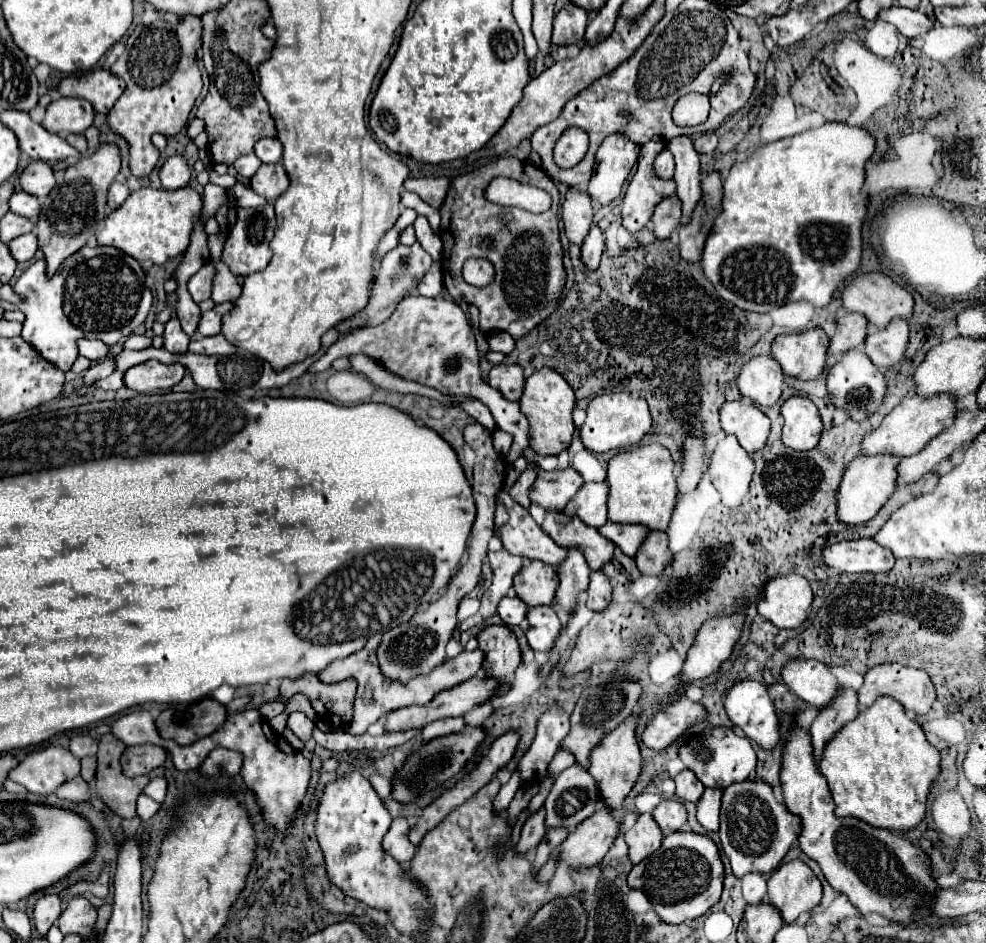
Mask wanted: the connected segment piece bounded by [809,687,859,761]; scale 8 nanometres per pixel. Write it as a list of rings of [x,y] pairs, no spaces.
[[[841,687],[839,695],[825,705],[825,709],[819,709],[809,733],[811,733],[811,741],[813,741],[813,753],[815,759],[819,761],[825,743],[851,719],[855,719],[855,715],[859,713],[857,709],[857,695],[853,689]]]

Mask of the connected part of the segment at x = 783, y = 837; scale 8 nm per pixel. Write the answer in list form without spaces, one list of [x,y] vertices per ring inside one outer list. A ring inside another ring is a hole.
[[[747,779],[743,783],[733,783],[723,791],[719,835],[721,847],[731,863],[735,877],[743,877],[751,871],[769,873],[779,867],[785,853],[797,841],[799,831],[801,819],[791,815],[787,807],[775,799],[769,783],[759,779]]]

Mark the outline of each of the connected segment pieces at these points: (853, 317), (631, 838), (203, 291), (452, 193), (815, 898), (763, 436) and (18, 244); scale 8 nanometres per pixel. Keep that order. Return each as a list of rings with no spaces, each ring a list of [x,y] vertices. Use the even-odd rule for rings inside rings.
[[[847,313],[837,319],[837,331],[829,341],[829,353],[841,357],[853,347],[861,347],[867,335],[867,321],[859,313]]]
[[[643,813],[637,817],[635,825],[625,833],[625,841],[629,845],[629,859],[633,865],[641,863],[647,855],[657,851],[663,841],[663,833],[653,821],[651,815]]]
[[[211,261],[205,263],[205,267],[202,267],[191,279],[189,279],[189,293],[191,293],[191,299],[195,303],[201,303],[205,299],[211,299],[212,293],[212,281],[215,274],[215,267]]]
[[[505,155],[499,159],[489,161],[487,165],[481,165],[473,171],[467,171],[463,175],[457,175],[451,179],[449,191],[445,195],[445,201],[439,209],[441,213],[441,227],[439,227],[439,237],[443,241],[443,259],[441,259],[441,267],[443,267],[443,283],[445,289],[449,291],[449,295],[463,295],[463,301],[469,305],[475,305],[479,309],[479,331],[483,335],[489,335],[493,331],[505,331],[509,333],[513,339],[521,339],[525,337],[533,327],[537,327],[541,321],[545,321],[545,317],[549,317],[557,305],[559,305],[559,297],[563,293],[565,281],[567,281],[567,273],[563,267],[563,245],[561,245],[561,235],[559,235],[559,191],[555,187],[555,183],[551,181],[551,177],[537,165],[533,165],[531,161],[521,161],[513,155]],[[493,177],[511,177],[519,183],[531,183],[533,187],[539,187],[543,191],[547,191],[553,199],[549,213],[545,211],[545,217],[539,217],[543,213],[529,213],[525,209],[519,207],[501,207],[501,205],[493,205],[489,201],[483,199],[483,189],[485,185],[493,179]],[[489,239],[489,247],[483,249],[481,243]],[[469,257],[485,257],[493,263],[495,267],[495,279],[485,285],[485,287],[473,287],[469,283],[463,281],[461,277],[461,267],[465,263],[465,259]]]
[[[801,859],[787,861],[769,877],[767,901],[781,911],[785,923],[793,923],[803,911],[819,905],[821,881]]]
[[[727,401],[719,415],[723,431],[735,435],[747,453],[755,453],[765,445],[769,435],[769,417],[751,401]]]
[[[25,233],[25,235],[9,241],[7,245],[9,245],[9,251],[15,261],[31,261],[33,255],[37,253],[37,235]]]

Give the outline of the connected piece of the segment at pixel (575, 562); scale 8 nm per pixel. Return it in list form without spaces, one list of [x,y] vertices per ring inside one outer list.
[[[569,547],[565,561],[559,565],[559,589],[555,593],[557,601],[571,613],[579,601],[579,593],[589,585],[589,567],[579,549]]]

